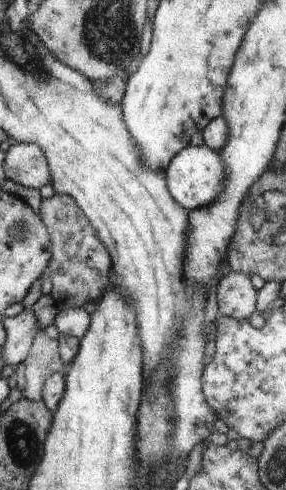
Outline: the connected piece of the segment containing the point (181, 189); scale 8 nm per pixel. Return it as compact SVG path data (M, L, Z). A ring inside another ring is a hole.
M205 144L187 145L173 157L170 166L164 170L164 175L173 200L188 211L207 207L208 204L216 201L221 187L224 187L224 164L220 154Z

